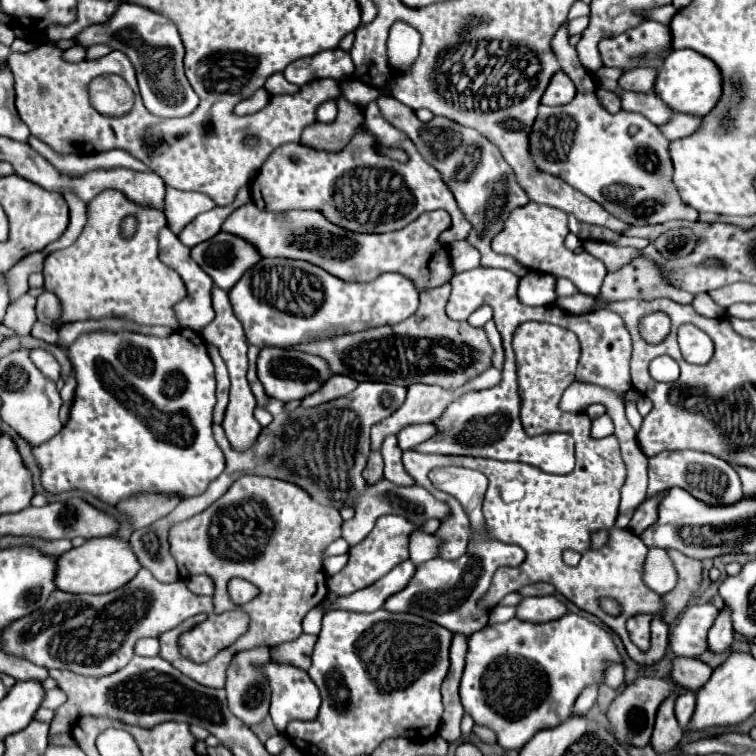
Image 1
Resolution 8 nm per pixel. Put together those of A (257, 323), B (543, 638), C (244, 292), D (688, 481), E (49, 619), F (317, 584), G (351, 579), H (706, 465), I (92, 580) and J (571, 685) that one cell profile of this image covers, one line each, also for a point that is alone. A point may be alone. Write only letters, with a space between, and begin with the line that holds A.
A C
B J
D H
E
F
G
I

